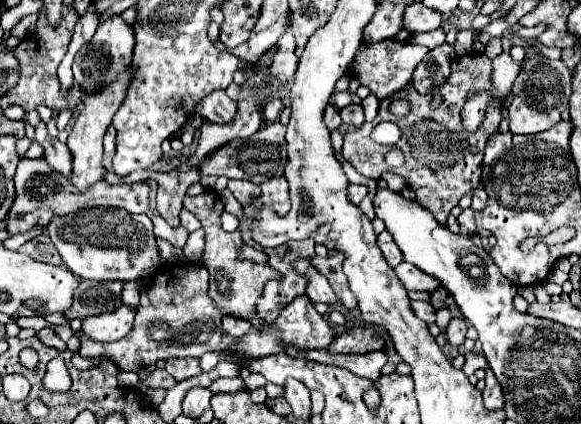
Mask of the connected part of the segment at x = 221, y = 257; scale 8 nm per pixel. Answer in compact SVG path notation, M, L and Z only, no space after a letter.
M202 192L194 198L184 198L184 208L190 210L200 222L206 232L206 248L202 254L202 264L210 272L210 298L216 304L218 310L226 316L236 316L242 320L250 320L256 316L256 300L260 298L260 292L264 290L264 284L268 280L280 280L280 272L276 272L270 266L260 266L250 260L238 260L238 250L244 246L240 230L236 232L224 232L220 224L220 214L224 210L224 204L218 194L214 192Z

